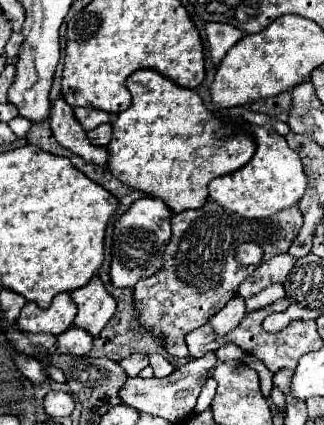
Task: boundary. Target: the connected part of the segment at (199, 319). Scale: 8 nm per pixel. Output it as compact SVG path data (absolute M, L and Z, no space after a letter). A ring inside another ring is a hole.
M208 201L202 209L188 209L172 215L172 239L164 251L164 269L152 277L138 281L134 287L134 301L142 313L142 323L156 335L166 337L166 351L172 357L190 357L184 337L208 323L232 297L238 293L238 285L252 273L254 265L242 265L236 259L236 247L240 243L254 243L262 247L262 261L282 255L290 249L302 227L302 211L298 205L274 213L268 219L244 219Z

